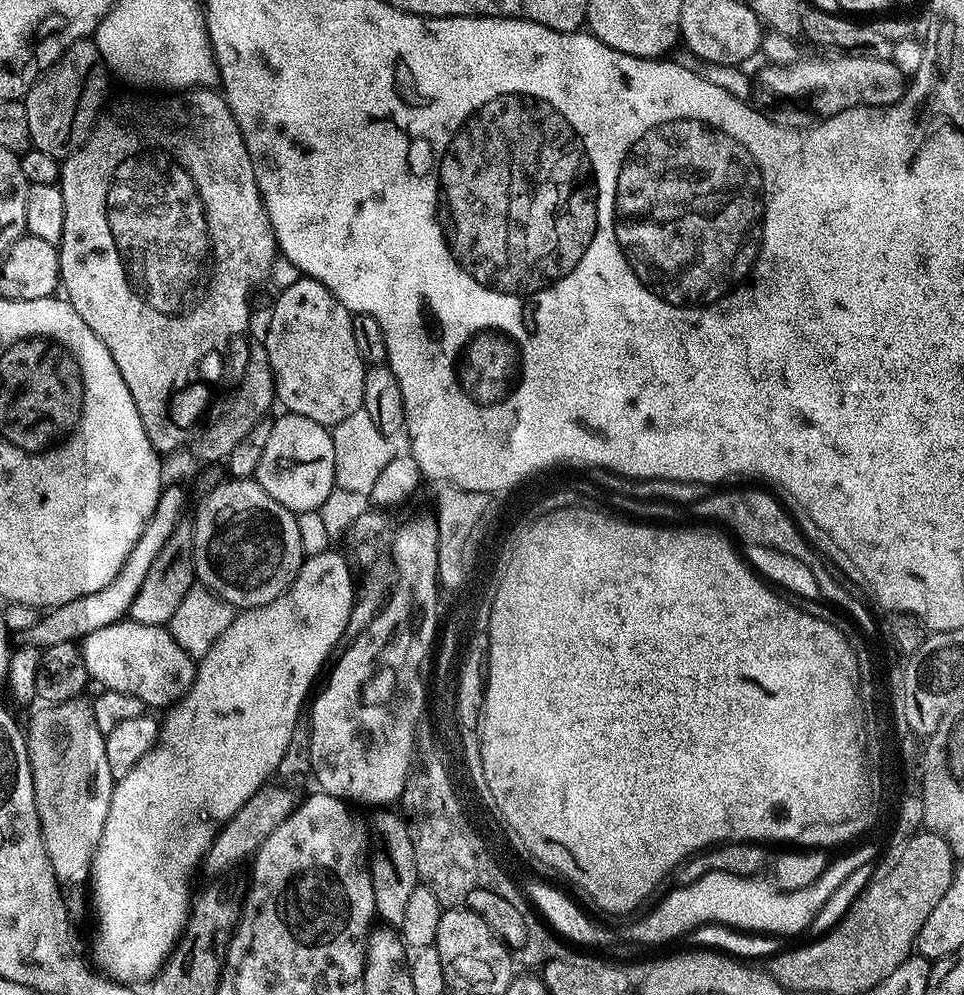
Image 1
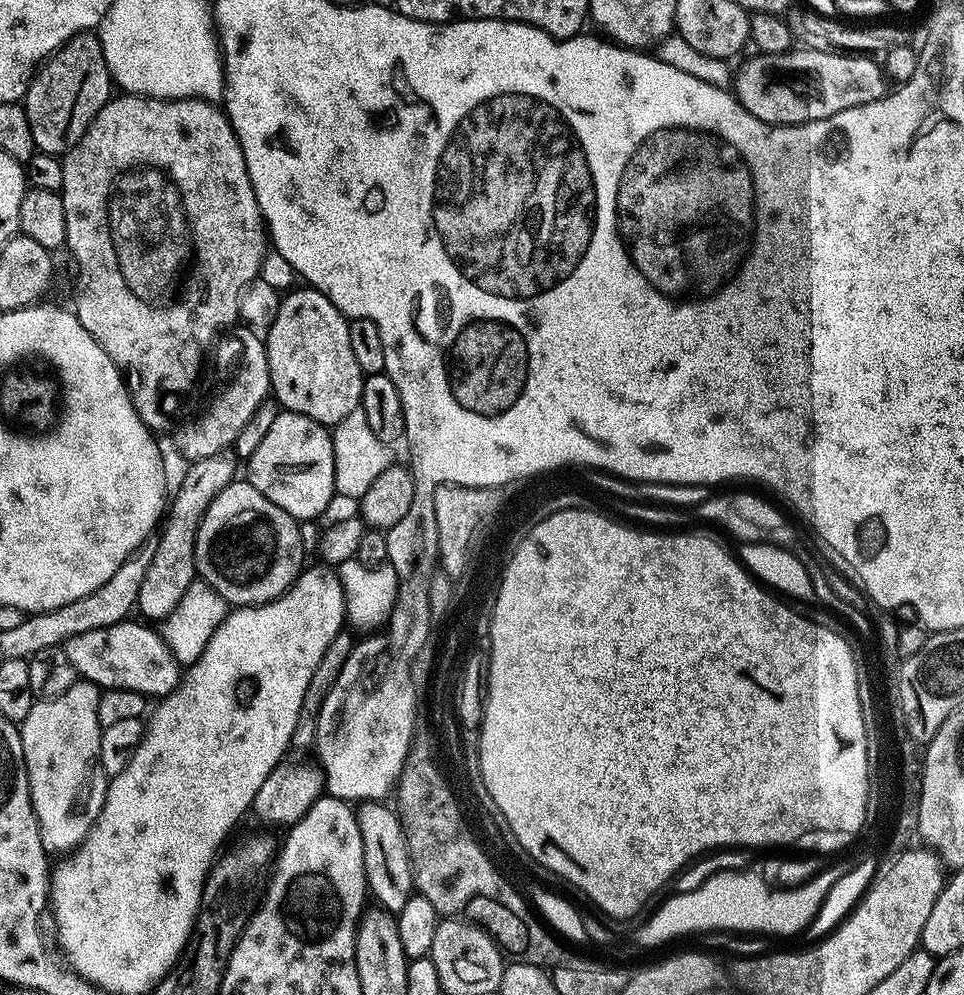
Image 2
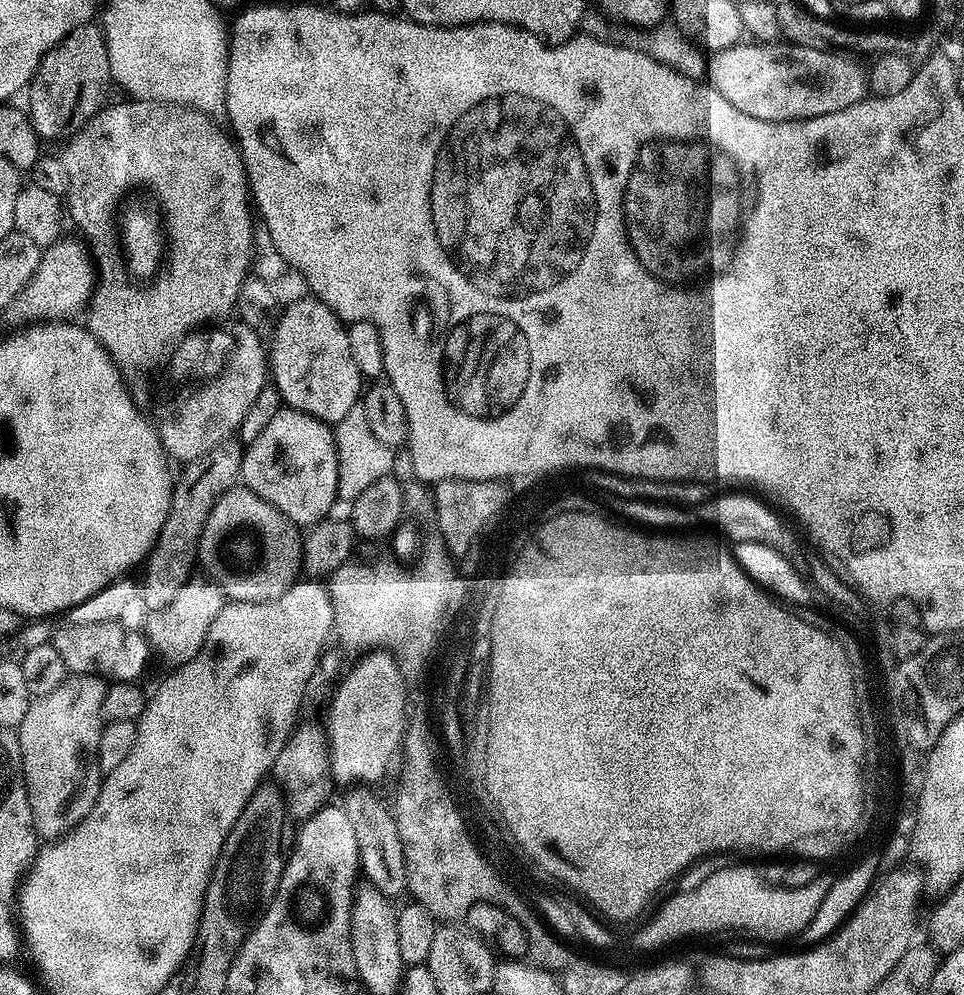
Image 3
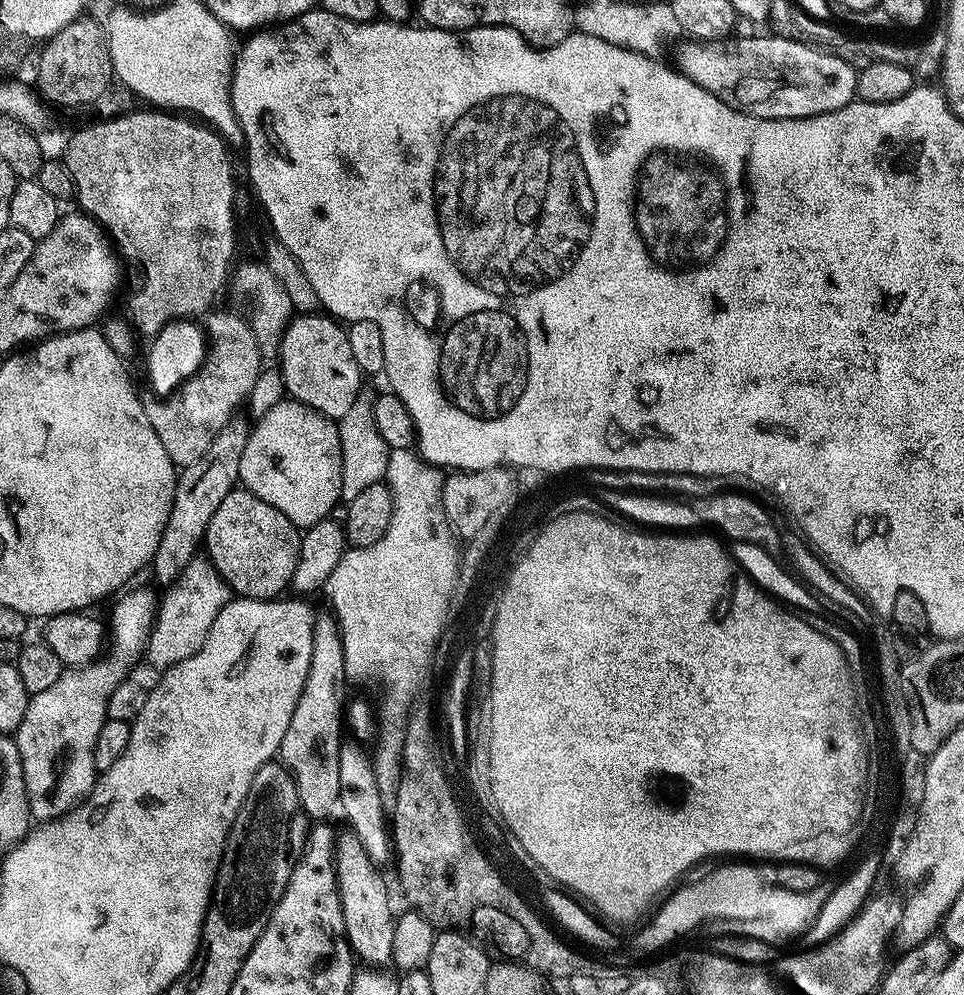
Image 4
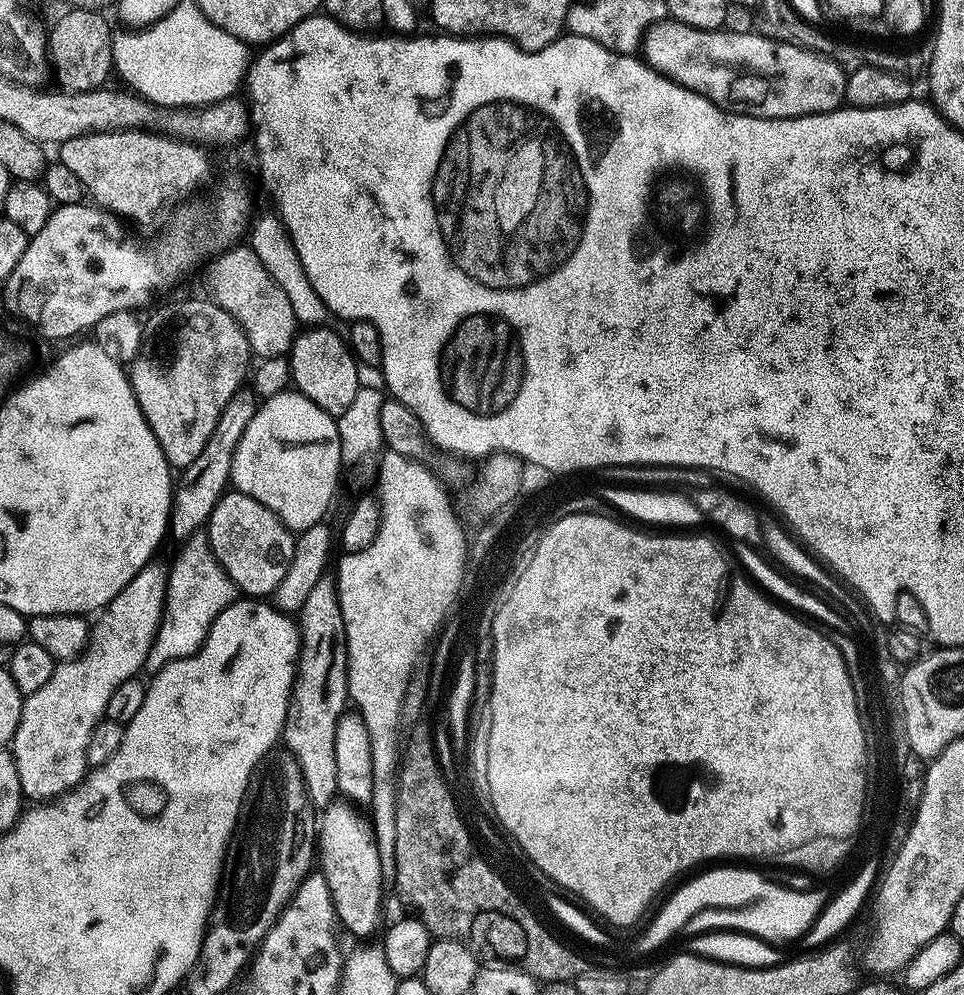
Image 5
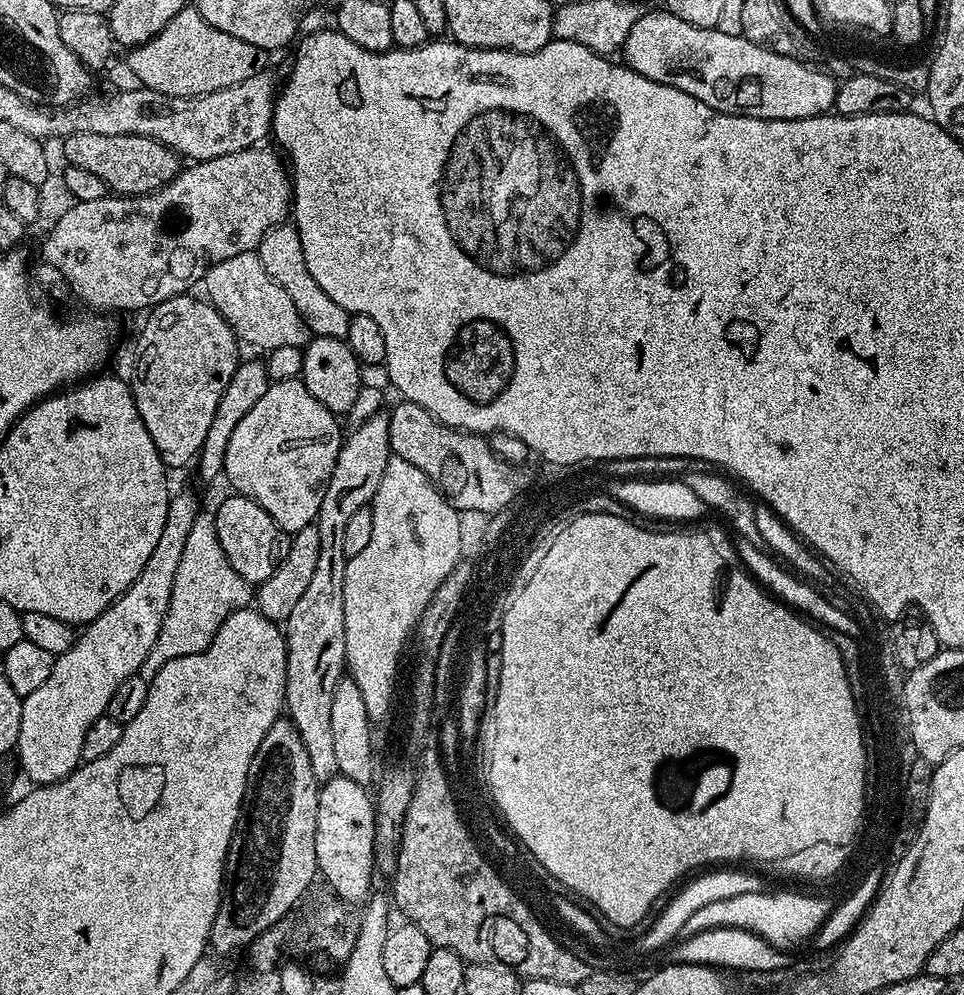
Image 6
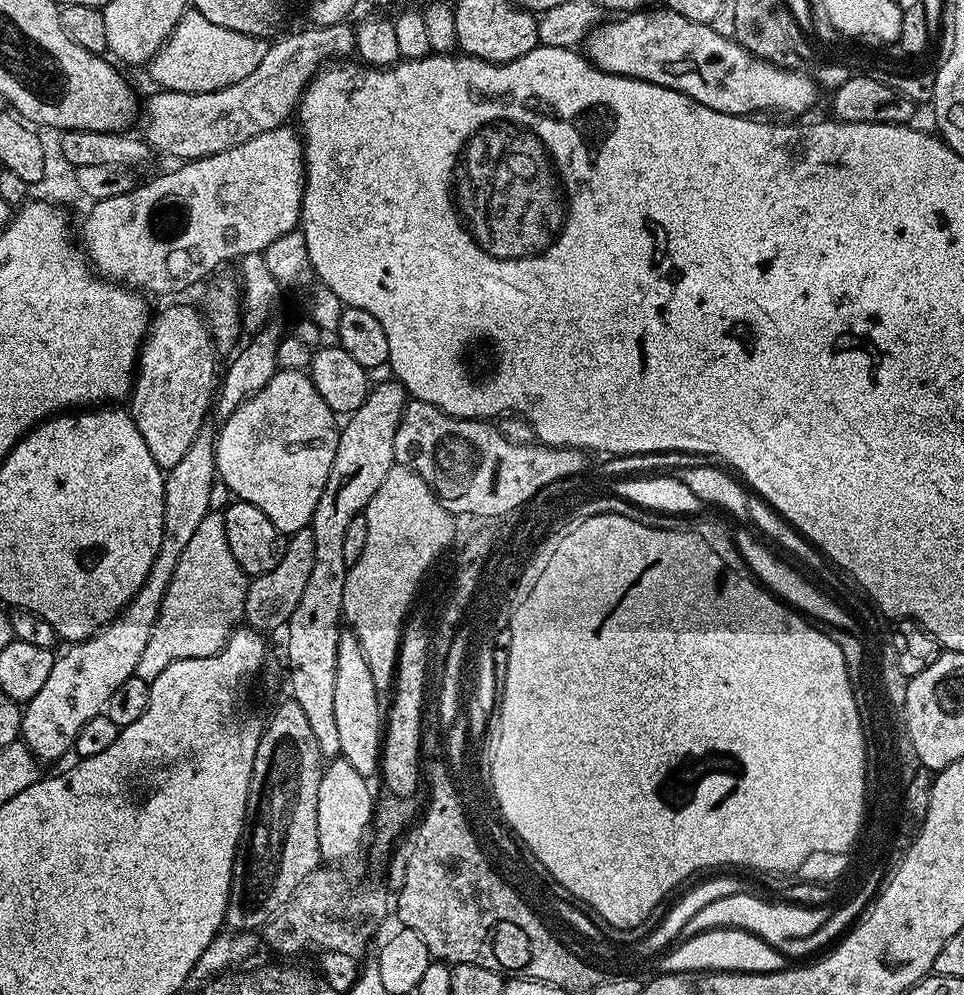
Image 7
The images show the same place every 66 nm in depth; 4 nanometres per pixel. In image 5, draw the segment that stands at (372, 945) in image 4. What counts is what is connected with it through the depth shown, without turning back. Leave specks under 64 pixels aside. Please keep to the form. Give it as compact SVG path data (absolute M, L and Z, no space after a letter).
M333 802L323 809L318 820L318 868L326 878L326 886L332 895L332 905L336 911L337 921L348 932L360 938L368 938L380 920L380 902L384 898L386 886L382 882L382 862L378 862L376 836L367 815L360 816L361 809L351 803Z

